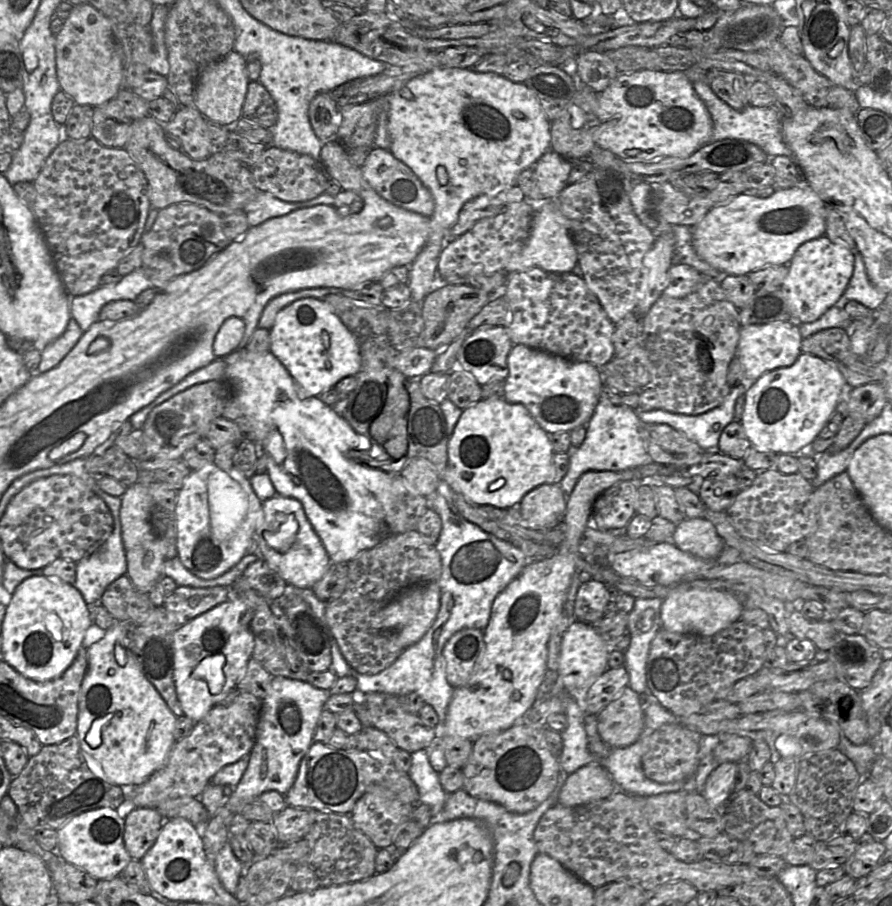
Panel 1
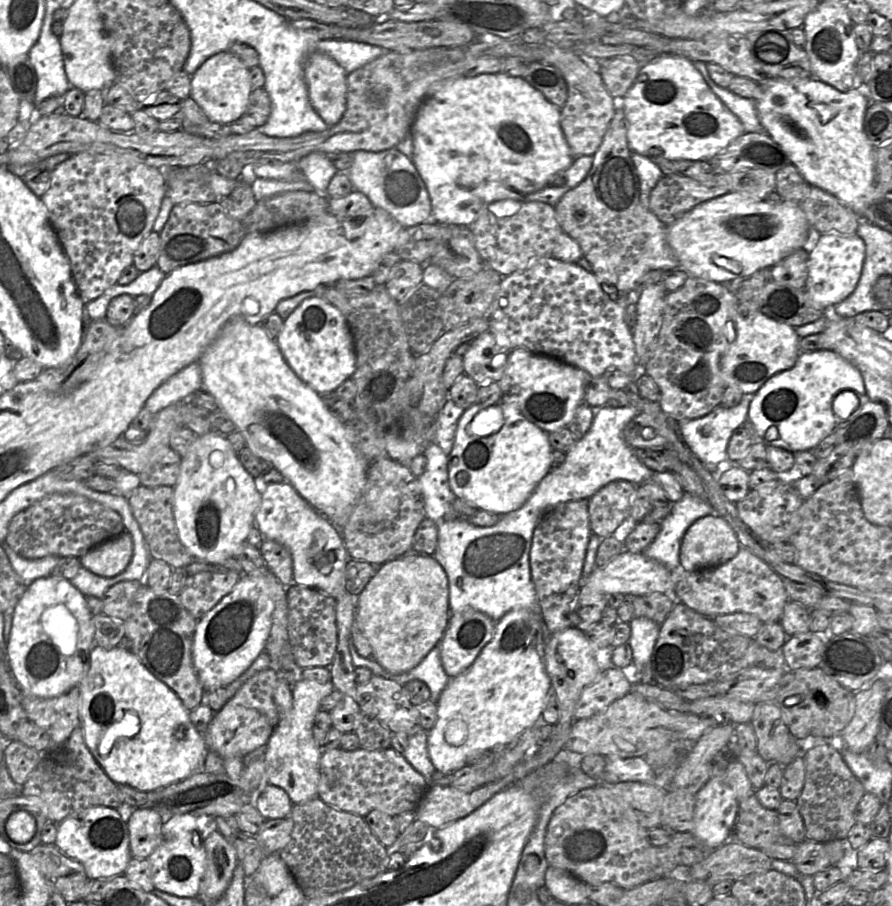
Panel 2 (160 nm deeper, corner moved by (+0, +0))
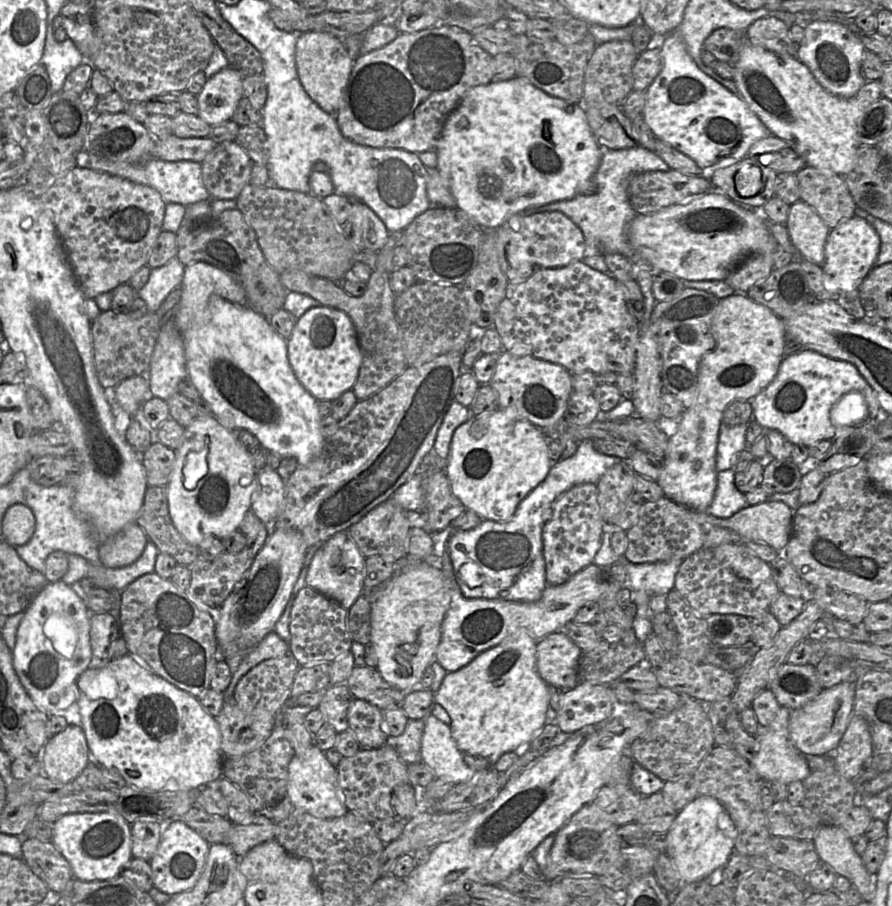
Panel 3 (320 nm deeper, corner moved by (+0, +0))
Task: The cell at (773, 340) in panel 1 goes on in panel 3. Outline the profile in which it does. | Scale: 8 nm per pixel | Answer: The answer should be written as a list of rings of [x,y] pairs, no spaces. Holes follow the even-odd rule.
[[[734,293],[720,299],[712,321],[712,334],[713,349],[700,362],[696,401],[677,422],[677,430],[669,439],[662,472],[656,481],[664,496],[699,512],[707,511],[717,487],[716,453],[723,412],[730,402],[755,397],[774,380],[784,359],[786,327],[784,320],[766,306],[753,301],[745,293]]]

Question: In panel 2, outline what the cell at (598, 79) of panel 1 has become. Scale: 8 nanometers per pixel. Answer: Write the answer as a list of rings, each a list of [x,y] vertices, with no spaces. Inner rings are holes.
[[[630,56],[600,61],[599,74],[613,99],[621,99],[634,83],[642,66]]]

